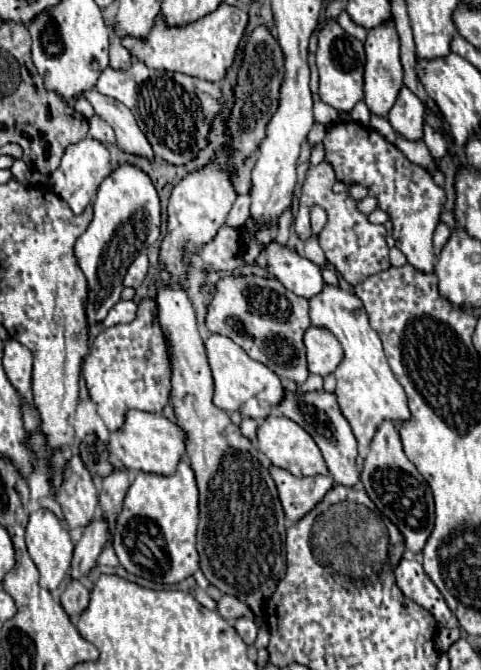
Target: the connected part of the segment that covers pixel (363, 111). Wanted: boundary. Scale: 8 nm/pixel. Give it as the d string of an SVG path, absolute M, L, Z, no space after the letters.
M359 101L351 111L349 111L351 119L357 121L357 123L363 123L363 125L369 125L369 109L363 101Z

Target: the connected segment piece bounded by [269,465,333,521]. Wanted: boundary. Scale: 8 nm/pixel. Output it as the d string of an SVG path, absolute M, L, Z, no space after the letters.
M269 467L269 473L277 485L279 499L287 519L299 521L311 505L319 503L319 497L331 489L333 481L327 475L311 475L311 477L295 477L281 467Z

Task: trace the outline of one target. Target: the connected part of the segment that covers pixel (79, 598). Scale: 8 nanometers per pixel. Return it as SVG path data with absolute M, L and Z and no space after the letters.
M69 579L63 593L61 593L61 605L67 611L69 617L77 617L89 601L89 591L77 581L77 579Z

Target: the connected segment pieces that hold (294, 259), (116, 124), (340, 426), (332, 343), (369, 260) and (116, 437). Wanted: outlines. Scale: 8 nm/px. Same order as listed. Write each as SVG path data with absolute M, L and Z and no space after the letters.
M271 241L255 259L257 267L267 269L275 275L281 285L299 297L311 299L319 289L323 289L325 281L319 273L319 267L311 263L307 257L301 257L297 251Z
M97 89L83 91L83 97L93 105L95 113L113 127L115 137L117 137L117 145L123 151L153 159L153 149L151 149L149 141L145 139L143 131L139 129L133 113L121 101L111 99L111 97L99 93Z
M299 387L295 391L285 389L285 395L279 401L277 411L281 411L285 417L293 419L297 425L301 425L313 437L313 441L317 443L317 447L321 449L321 453L325 457L325 463L327 463L329 473L335 479L335 483L357 485L357 481L359 481L359 473L355 467L357 441L355 441L349 421L343 417L343 413L337 405L335 393L329 393L325 389L317 389L317 391L309 391L309 393L301 393Z
M311 325L303 337L305 351L307 351L307 365L311 373L321 377L335 371L339 361L343 359L343 349L335 335L329 329Z
M321 163L317 167L311 167L303 185L303 195L299 199L299 211L295 217L295 231L301 239L311 237L311 207L319 205L327 211L327 223L323 231L319 233L319 243L321 249L325 251L327 261L337 269L337 273L349 283L349 285L359 285L365 281L369 275L375 275L383 269L389 269L389 247L385 241L385 227L383 225L373 225L367 221L367 217L357 211L357 203L349 199L347 193L333 193L331 191L331 165Z
M129 409L125 413L123 425L117 431L109 433L107 447L127 469L159 475L171 475L175 471L175 465L179 463L179 457L185 457L183 431L159 413L147 413L137 409Z

